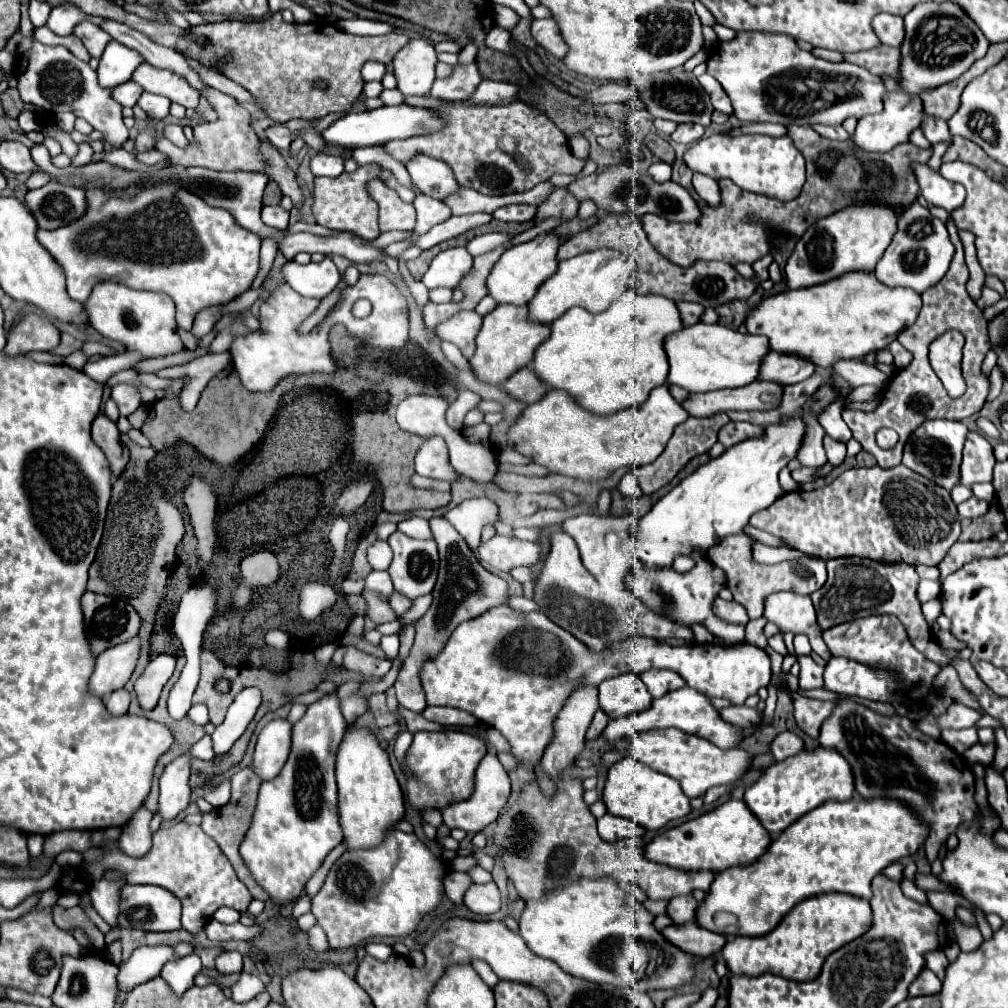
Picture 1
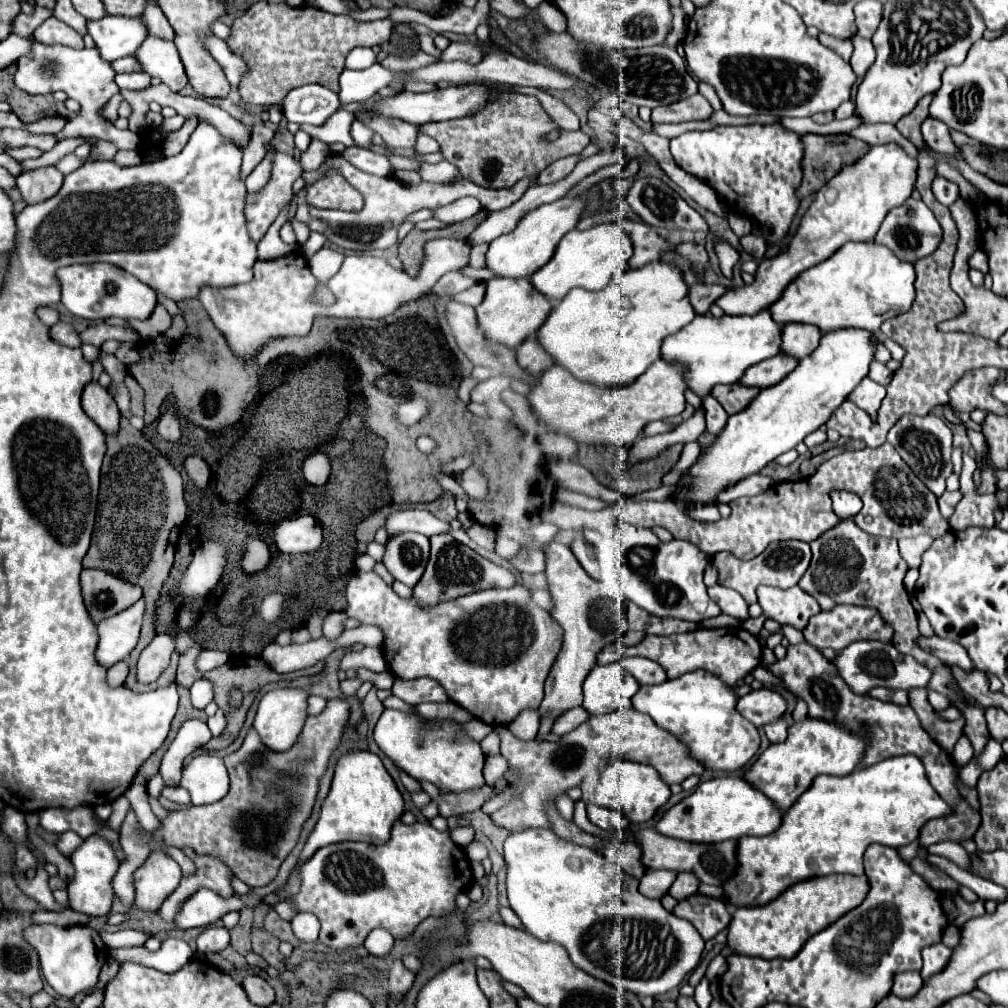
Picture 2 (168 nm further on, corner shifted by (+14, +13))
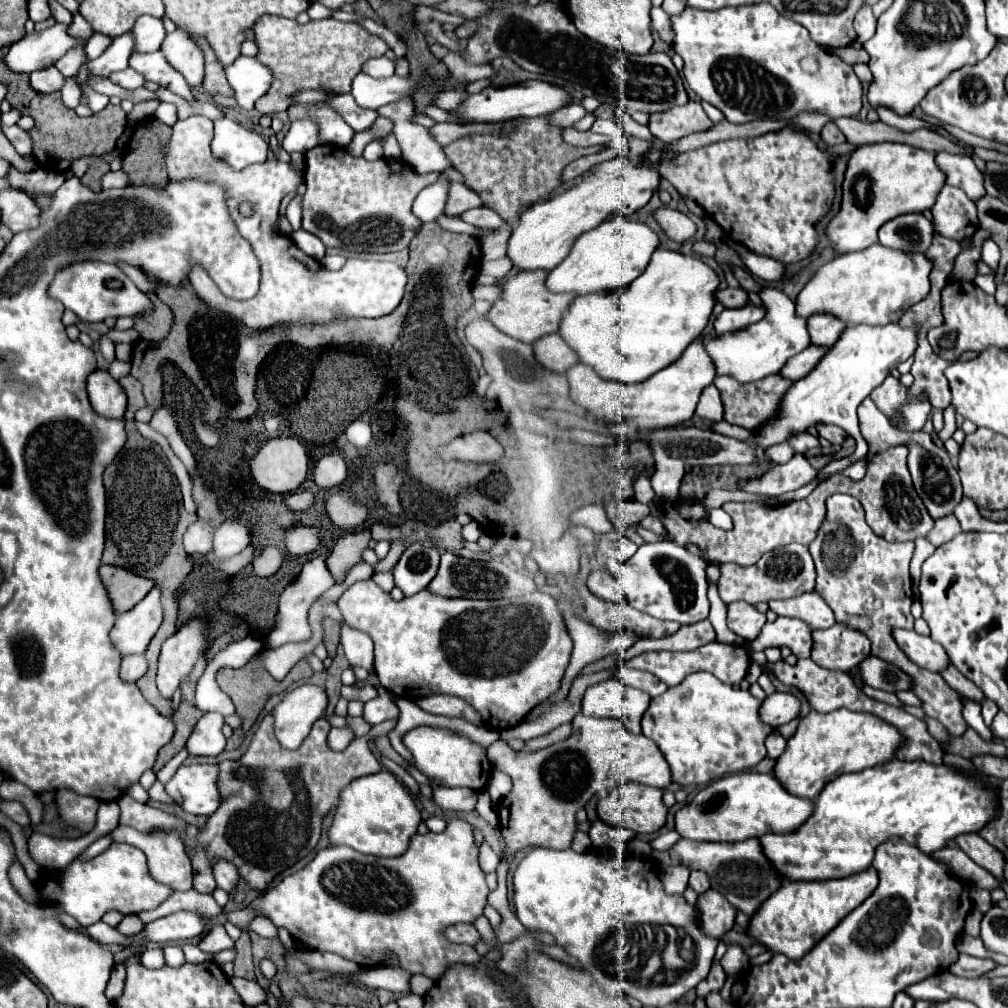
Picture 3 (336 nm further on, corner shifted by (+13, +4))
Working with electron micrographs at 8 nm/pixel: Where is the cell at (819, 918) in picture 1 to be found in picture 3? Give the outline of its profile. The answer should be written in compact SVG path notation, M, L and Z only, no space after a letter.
M873 867L845 879L783 883L767 901L763 901L757 913L751 915L745 933L755 943L761 943L767 951L781 953L797 961L805 953L809 953L813 945L819 943L825 937L825 933L829 933L843 917L847 917L855 907L859 907L875 891L875 887L877 887L877 873Z

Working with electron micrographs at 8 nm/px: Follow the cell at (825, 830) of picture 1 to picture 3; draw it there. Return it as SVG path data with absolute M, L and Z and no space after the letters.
M891 759L883 765L859 773L845 773L835 781L827 783L813 805L811 817L793 833L767 833L763 835L761 849L771 861L773 869L779 873L781 881L827 881L841 879L847 875L861 873L871 867L875 847L891 837L903 837L909 845L931 853L943 849L949 839L961 833L979 831L995 817L995 797L983 787L975 777L965 777L963 773L947 765L931 765L927 761L899 761Z

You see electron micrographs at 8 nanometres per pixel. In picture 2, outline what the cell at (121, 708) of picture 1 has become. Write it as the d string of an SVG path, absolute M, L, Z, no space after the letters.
M120 660L112 668L108 668L108 684L112 686L122 686L128 676L128 662Z

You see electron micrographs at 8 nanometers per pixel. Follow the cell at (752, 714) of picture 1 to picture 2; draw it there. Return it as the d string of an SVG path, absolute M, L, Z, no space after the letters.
M760 688L740 698L738 710L746 720L754 722L756 726L764 726L778 720L784 714L786 700L772 688Z

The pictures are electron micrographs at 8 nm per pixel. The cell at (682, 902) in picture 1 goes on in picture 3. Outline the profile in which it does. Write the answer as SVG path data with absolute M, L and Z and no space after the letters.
M691 871L689 887L691 887L695 893L705 893L705 891L709 889L709 877L707 877L703 871Z

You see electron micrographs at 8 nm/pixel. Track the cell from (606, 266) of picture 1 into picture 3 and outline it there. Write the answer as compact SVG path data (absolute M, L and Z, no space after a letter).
M613 217L603 221L599 227L583 233L573 243L569 255L547 273L547 289L553 293L571 293L571 295L589 295L599 291L617 291L627 287L639 273L645 271L651 253L659 245L657 235L643 223L627 221L625 217Z

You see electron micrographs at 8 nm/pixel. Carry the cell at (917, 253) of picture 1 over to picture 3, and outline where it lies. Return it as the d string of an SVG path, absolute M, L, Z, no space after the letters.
M909 213L887 221L879 229L879 243L905 253L927 253L933 241L933 225L923 213Z

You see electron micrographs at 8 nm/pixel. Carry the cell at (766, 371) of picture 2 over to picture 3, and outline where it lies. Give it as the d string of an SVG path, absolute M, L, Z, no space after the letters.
M809 345L807 349L803 349L801 353L797 353L795 357L791 357L791 361L787 361L787 365L779 371L779 375L783 379L789 379L789 381L799 381L801 377L805 377L815 365L817 361L827 353L825 347L815 347L815 345Z

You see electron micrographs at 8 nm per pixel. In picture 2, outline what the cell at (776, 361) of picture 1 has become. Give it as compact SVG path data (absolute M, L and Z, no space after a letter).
M802 322L786 324L782 334L782 352L802 360L804 356L816 350L820 338L822 338L822 330L818 330L818 326L814 324L802 324Z

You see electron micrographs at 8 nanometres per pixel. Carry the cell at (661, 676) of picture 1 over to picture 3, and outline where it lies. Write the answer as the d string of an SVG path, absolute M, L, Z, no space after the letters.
M621 667L621 669L617 671L617 677L619 677L625 685L631 685L631 687L635 687L635 689L647 691L651 697L657 697L657 695L661 695L663 691L667 691L667 685L661 683L655 675L651 675L651 673L647 673L647 671Z

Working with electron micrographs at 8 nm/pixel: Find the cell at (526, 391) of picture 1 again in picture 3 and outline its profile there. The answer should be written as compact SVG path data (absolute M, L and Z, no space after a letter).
M557 333L535 341L533 351L539 365L543 365L543 369L551 373L565 373L571 365L577 363L575 353L565 345L565 341Z

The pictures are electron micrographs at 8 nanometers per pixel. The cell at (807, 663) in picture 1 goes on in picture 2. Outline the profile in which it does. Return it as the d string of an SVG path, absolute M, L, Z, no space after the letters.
M808 642L794 644L794 646L790 644L788 652L786 652L786 656L782 660L776 660L774 664L764 664L762 662L760 666L766 668L776 678L780 678L786 684L786 688L796 698L804 700L808 704L808 714L810 716L836 720L836 722L852 726L852 728L858 728L860 724L870 724L868 746L866 746L866 754L864 754L862 766L870 766L870 764L886 760L886 758L904 756L904 754L916 754L922 760L930 784L954 808L952 816L936 818L936 820L926 822L926 826L922 828L920 838L918 838L924 848L928 848L930 844L944 842L944 840L964 842L964 840L970 840L974 836L974 832L980 826L980 814L976 810L972 810L968 806L968 802L958 794L952 756L946 750L942 750L930 738L930 734L922 728L922 724L920 724L916 712L912 710L912 706L908 706L908 704L900 706L900 704L882 702L882 700L876 700L876 698L870 698L870 696L854 694L850 690L850 686L846 686L846 682L838 674L836 666L830 664L830 660L824 658L824 654L820 650L816 650L814 646L810 646Z

